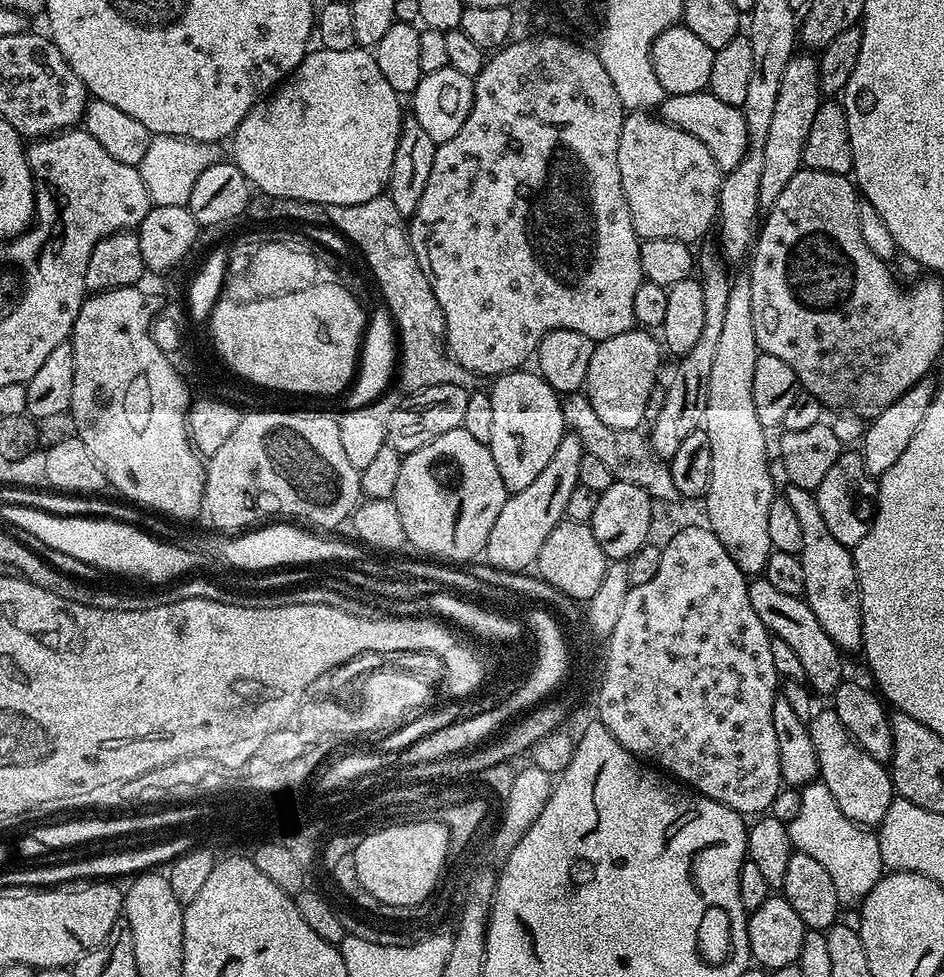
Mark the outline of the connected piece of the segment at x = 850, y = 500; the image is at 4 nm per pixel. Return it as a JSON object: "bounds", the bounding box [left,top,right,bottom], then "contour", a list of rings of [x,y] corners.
{"bounds":[816,450,877,549],"contour":[[[844,450],[841,451],[838,462],[830,466],[826,478],[822,478],[822,482],[816,488],[818,510],[826,521],[830,534],[834,534],[834,538],[838,538],[842,546],[853,549],[858,546],[858,542],[862,542],[862,538],[866,538],[876,513],[877,487],[877,477],[868,473],[859,451]]]}

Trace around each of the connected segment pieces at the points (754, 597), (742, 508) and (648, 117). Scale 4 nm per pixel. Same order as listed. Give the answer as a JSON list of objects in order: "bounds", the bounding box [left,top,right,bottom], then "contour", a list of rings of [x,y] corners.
[{"bounds":[749,578,846,698],"contour":[[[756,578],[749,583],[750,606],[754,606],[754,614],[762,618],[762,622],[768,627],[772,636],[782,638],[786,646],[794,649],[794,654],[802,661],[804,680],[813,693],[824,698],[831,697],[832,693],[846,678],[844,672],[844,660],[840,647],[822,630],[818,618],[814,618],[814,610],[810,610],[807,600],[803,596],[794,594],[782,594],[782,590],[770,586],[770,582],[763,578]]]},{"bounds":[703,275,777,577],"contour":[[[750,275],[735,277],[730,286],[730,298],[726,301],[726,318],[722,325],[720,340],[714,354],[714,363],[710,370],[708,389],[706,390],[706,410],[704,411],[703,429],[710,438],[710,486],[706,503],[708,503],[707,527],[728,548],[734,562],[749,577],[761,575],[768,561],[768,555],[774,551],[770,542],[770,530],[766,518],[770,506],[777,495],[772,485],[772,468],[768,465],[768,440],[758,414],[754,414],[754,362],[758,355],[754,338],[754,306],[750,303]]]},{"bounds":[618,111,720,245],"contour":[[[651,111],[632,112],[625,115],[622,134],[618,138],[618,170],[622,174],[622,190],[630,206],[630,218],[641,240],[650,238],[674,238],[691,245],[692,240],[705,239],[708,227],[713,227],[720,203],[720,167],[710,158],[710,150],[698,142],[686,130],[670,126]]]}]

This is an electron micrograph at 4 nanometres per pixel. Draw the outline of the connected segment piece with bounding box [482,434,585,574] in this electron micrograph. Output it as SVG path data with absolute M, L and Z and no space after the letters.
M565 434L562 442L558 442L558 450L554 450L554 458L550 458L550 463L542 469L542 474L538 474L538 478L534 478L526 490L518 490L509 495L490 529L490 538L482 553L489 565L498 571L520 574L537 563L546 538L565 519L566 501L578 484L578 462L582 462L584 453L579 438Z

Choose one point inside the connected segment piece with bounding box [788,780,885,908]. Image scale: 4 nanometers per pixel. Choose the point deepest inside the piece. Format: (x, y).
(849, 852)

